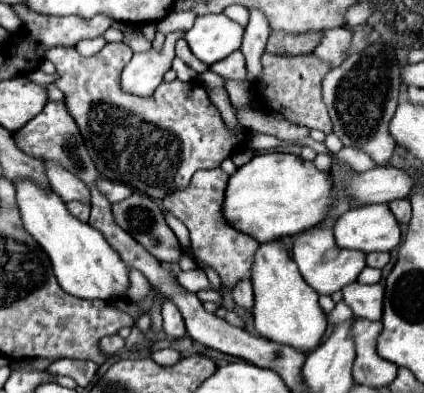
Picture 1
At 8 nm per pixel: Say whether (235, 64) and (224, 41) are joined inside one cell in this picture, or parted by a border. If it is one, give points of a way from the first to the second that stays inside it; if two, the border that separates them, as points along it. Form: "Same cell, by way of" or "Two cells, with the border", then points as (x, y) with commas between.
Two cells, with the border (209, 67), (240, 49)

